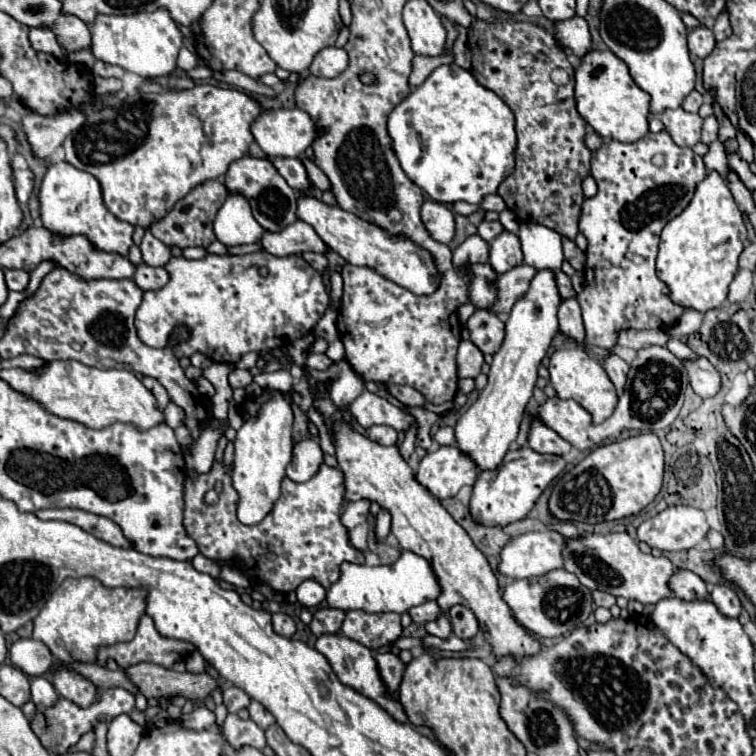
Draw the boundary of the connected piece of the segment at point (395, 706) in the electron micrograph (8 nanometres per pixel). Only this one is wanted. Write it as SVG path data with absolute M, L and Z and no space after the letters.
M322 635L322 637L318 637L316 649L330 661L330 665L332 665L336 677L342 681L342 685L346 685L346 687L366 695L374 703L378 703L398 723L408 723L406 711L402 709L402 703L398 701L398 697L394 697L392 693L386 693L386 685L382 685L382 677L378 677L378 663L374 661L370 649L366 649L364 645L358 645L358 641L350 641L348 637L342 637L342 635Z

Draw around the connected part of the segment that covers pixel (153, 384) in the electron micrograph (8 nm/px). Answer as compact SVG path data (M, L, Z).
M142 377L142 383L156 395L156 399L158 399L158 407L160 407L160 409L164 409L164 407L170 403L170 395L168 395L168 391L166 391L154 377Z

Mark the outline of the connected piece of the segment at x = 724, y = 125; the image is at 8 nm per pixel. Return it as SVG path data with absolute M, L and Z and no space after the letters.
M710 89L708 91L708 95L710 95L710 101L712 101L712 107L714 107L714 113L716 113L716 117L718 117L718 123L720 123L720 141L726 141L726 139L734 139L734 135L736 135L736 129L734 129L734 125L728 121L728 117L724 115L724 111L720 111L720 107L718 107L718 103L716 103L716 99L714 99L714 89Z

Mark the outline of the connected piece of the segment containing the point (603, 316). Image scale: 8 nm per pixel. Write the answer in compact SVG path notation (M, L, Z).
M646 133L636 143L620 143L604 139L602 147L592 151L592 177L598 183L598 193L584 199L580 213L580 233L588 239L586 269L584 269L584 291L578 295L582 307L586 343L610 349L616 345L618 331L622 329L670 329L674 321L686 311L682 305L670 299L668 285L664 285L654 271L658 253L660 231L690 203L696 185L706 177L706 165L700 155L690 147L678 147L674 139L662 133Z

